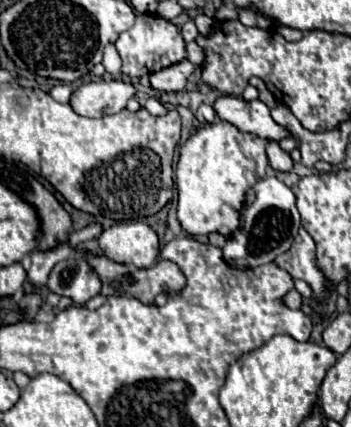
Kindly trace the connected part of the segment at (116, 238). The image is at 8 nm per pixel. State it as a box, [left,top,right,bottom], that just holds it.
[98,221,160,267]

